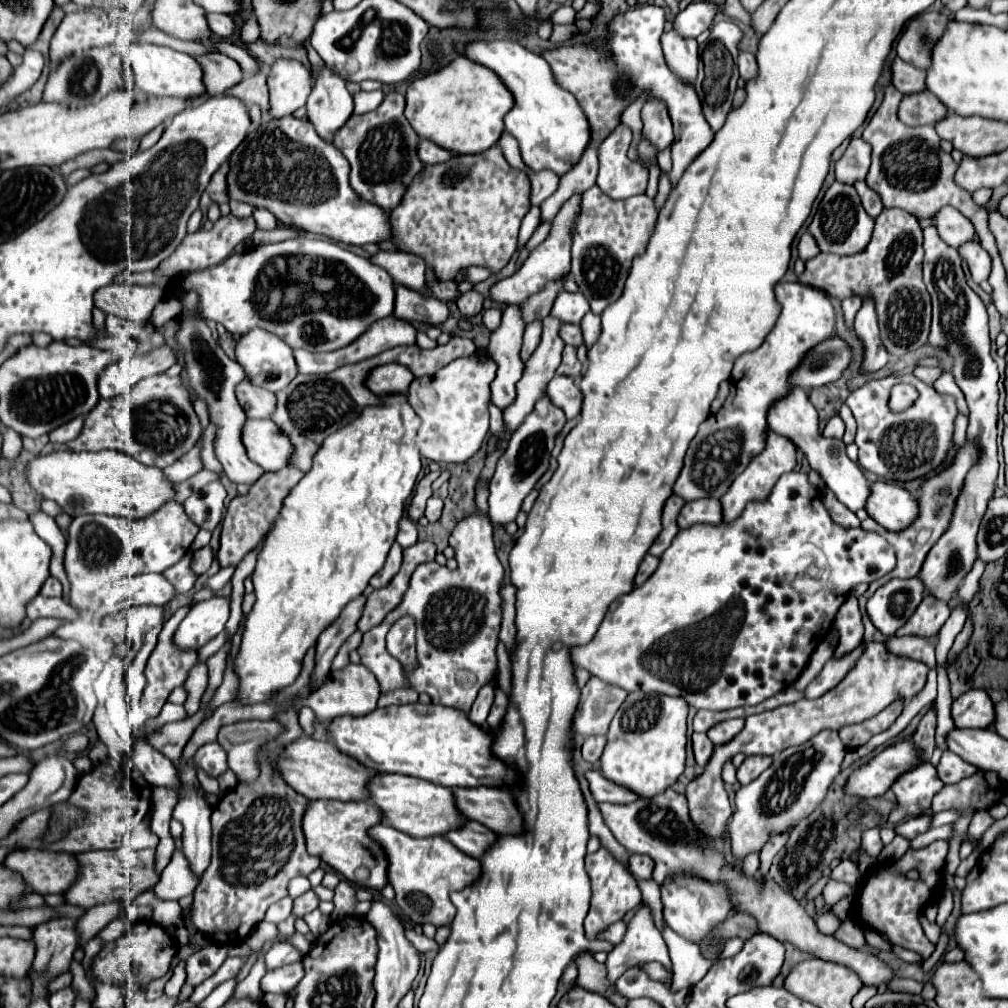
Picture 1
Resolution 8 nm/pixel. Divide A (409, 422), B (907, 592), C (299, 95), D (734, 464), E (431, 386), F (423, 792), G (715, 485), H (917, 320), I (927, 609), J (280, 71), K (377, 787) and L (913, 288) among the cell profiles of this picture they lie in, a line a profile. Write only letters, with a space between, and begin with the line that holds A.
A
B
C J
D G
E
F K
H L
I

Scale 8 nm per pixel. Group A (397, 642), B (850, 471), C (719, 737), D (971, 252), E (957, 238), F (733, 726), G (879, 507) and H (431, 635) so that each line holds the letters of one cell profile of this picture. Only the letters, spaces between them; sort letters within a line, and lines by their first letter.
A
B
C F
D
E
G
H

